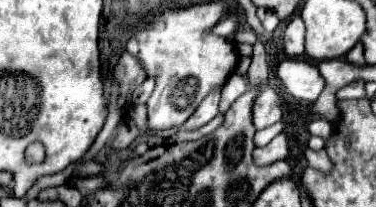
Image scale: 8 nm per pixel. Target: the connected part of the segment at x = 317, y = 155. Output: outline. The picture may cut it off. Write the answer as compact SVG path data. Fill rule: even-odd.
M306 148L306 152L304 152L304 156L306 156L306 160L308 160L308 166L312 166L312 168L316 168L316 170L322 170L322 172L328 172L330 168L332 168L332 162L328 160L328 156L326 156L326 150L310 150L310 148Z

